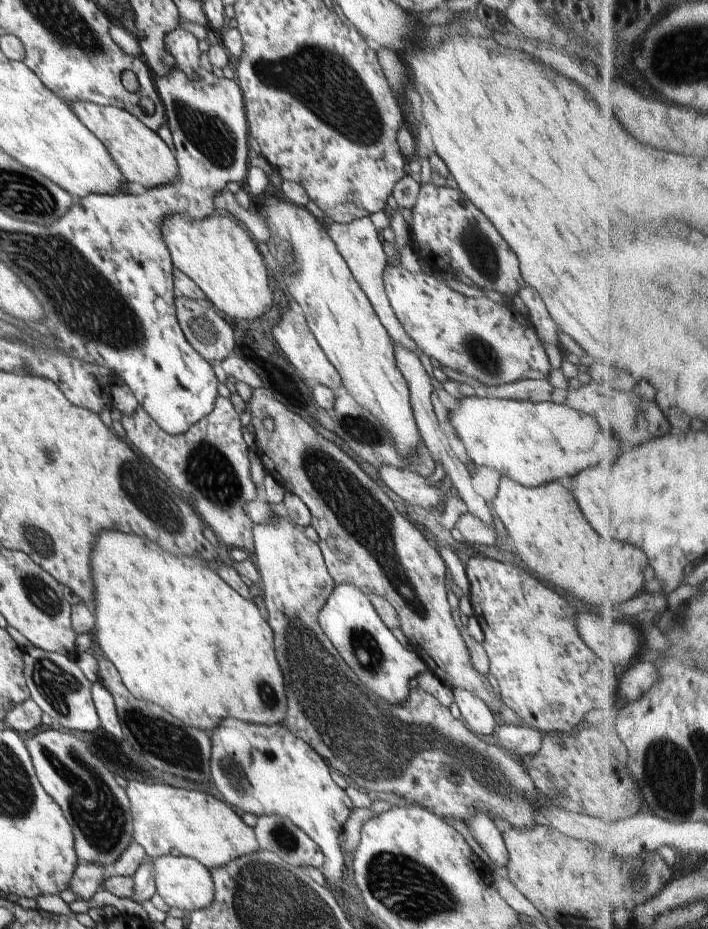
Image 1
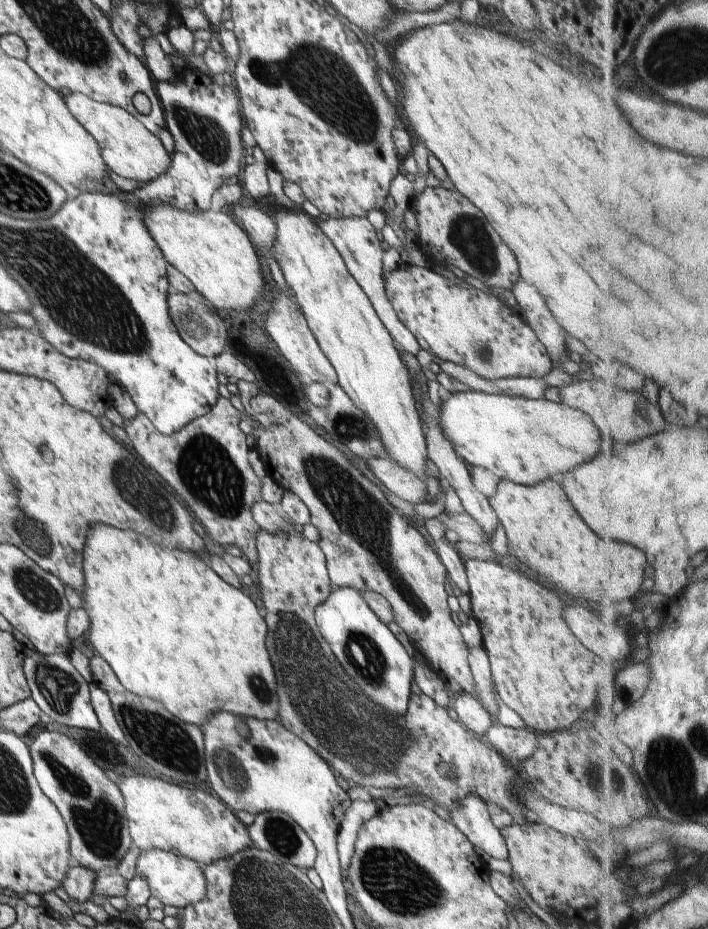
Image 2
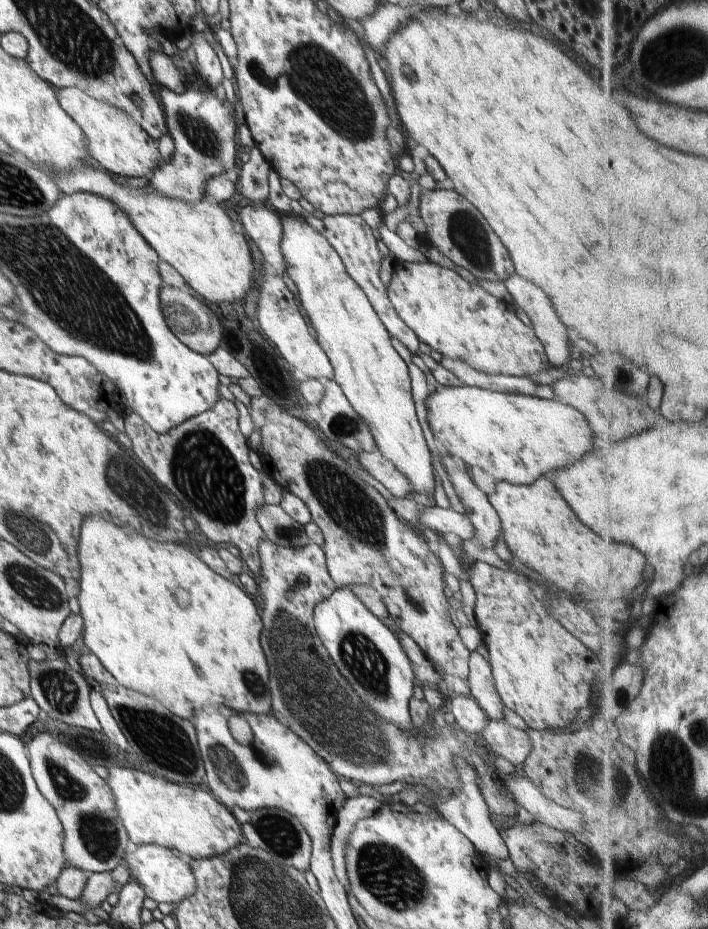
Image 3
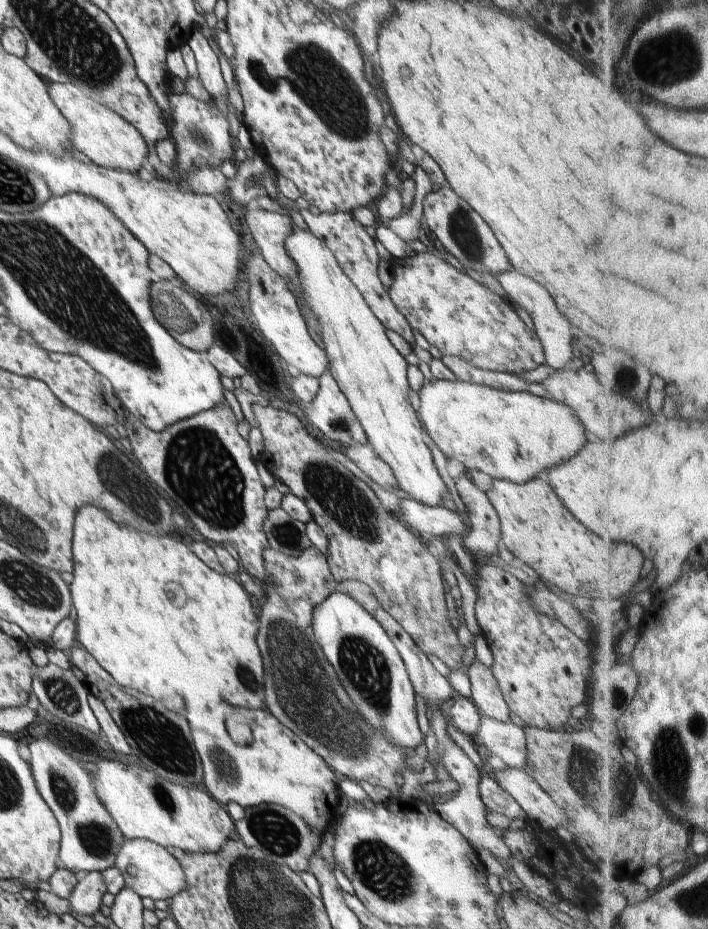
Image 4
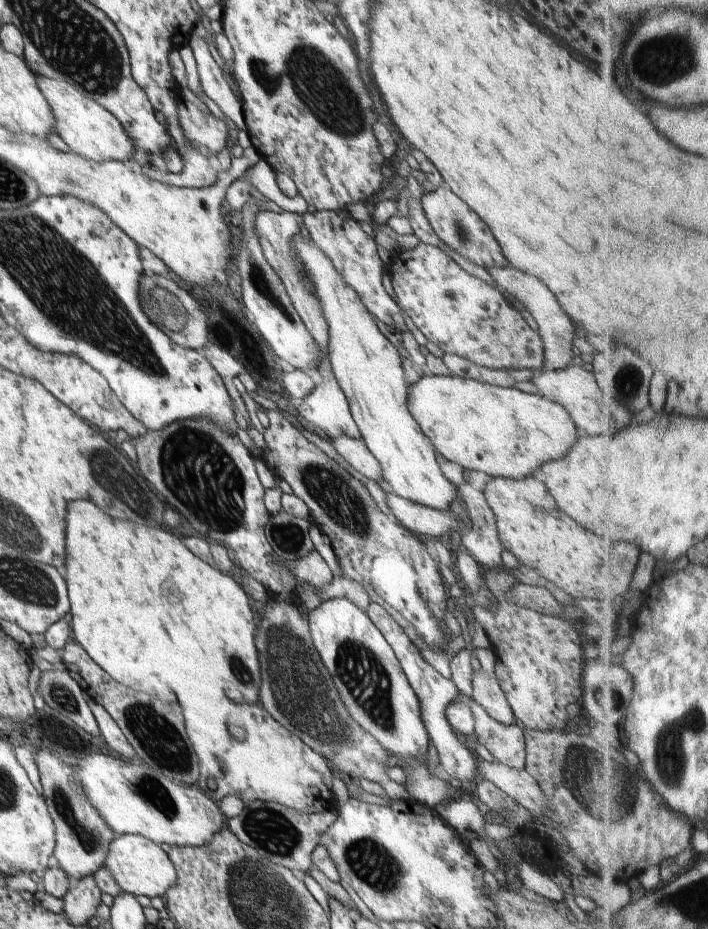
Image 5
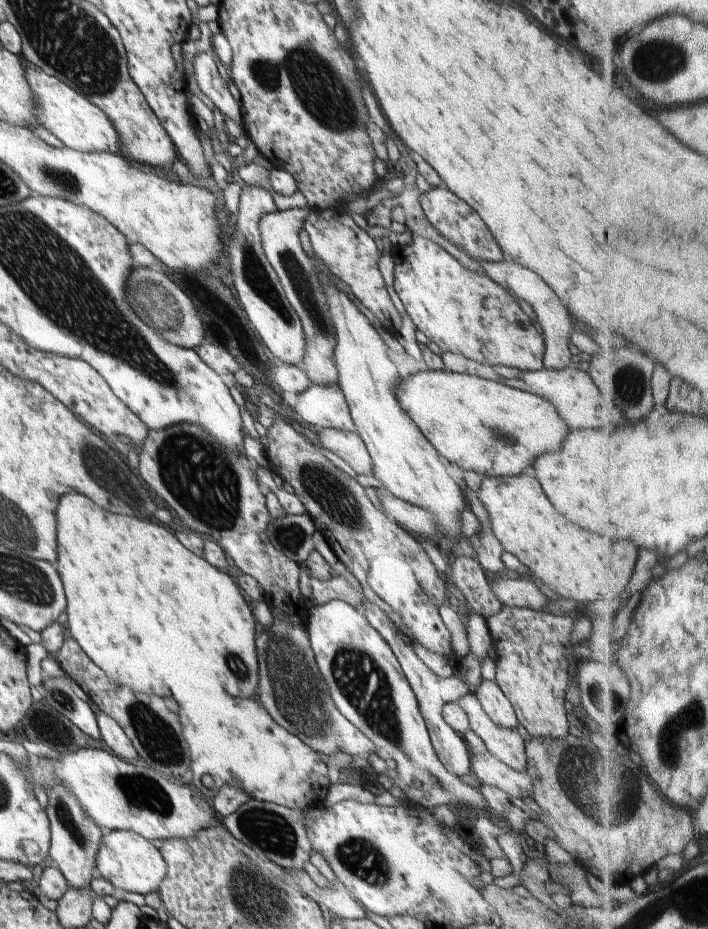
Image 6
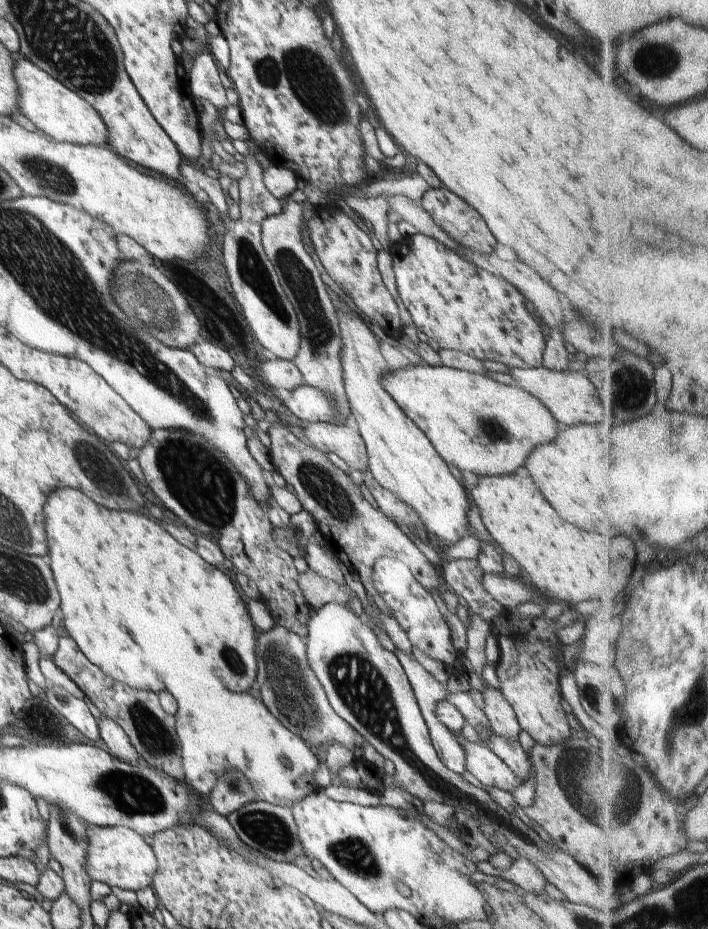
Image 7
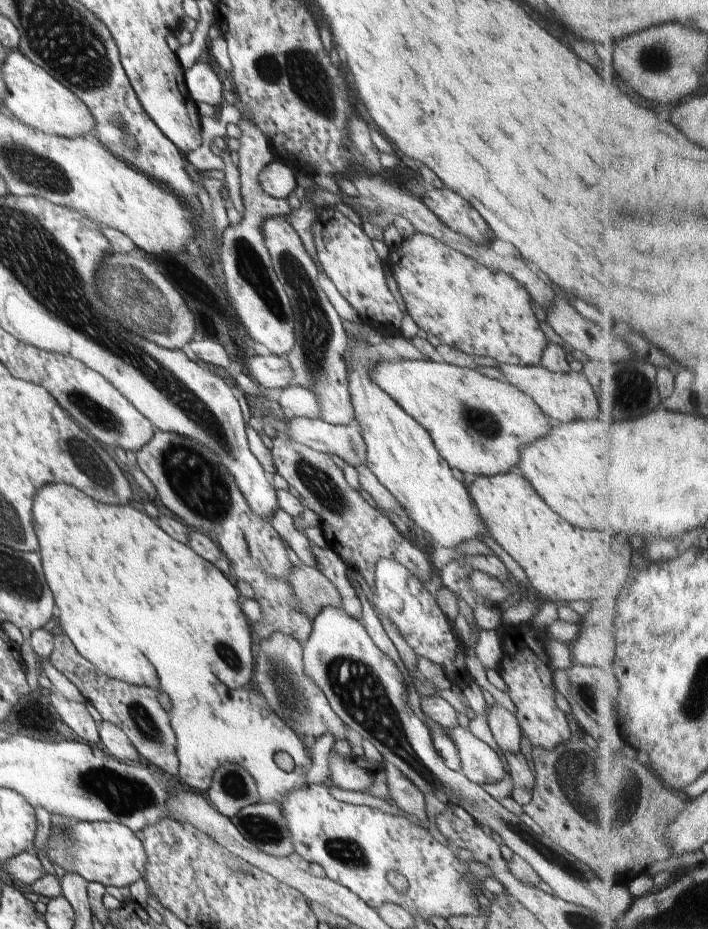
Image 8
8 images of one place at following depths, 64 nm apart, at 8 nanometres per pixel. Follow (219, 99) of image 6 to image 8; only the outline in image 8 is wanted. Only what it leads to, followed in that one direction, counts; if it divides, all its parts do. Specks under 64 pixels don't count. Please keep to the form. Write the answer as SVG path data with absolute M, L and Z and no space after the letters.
M204 53L189 70L184 71L188 92L195 102L207 102L212 106L222 104L225 99L223 92L227 87L220 82L218 75L207 59L209 53Z

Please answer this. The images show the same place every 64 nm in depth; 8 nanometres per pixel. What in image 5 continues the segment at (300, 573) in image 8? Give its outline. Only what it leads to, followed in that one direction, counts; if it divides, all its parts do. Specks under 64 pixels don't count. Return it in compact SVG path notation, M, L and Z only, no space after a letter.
M335 576L335 579L328 586L322 586L319 597L322 601L345 598L363 611L367 611L368 606L373 603L366 592L366 587L360 582L347 579L344 576Z

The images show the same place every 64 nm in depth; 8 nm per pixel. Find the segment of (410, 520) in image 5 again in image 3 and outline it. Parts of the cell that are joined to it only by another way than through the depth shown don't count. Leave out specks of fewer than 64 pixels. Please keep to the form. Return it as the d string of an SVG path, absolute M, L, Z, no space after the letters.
M425 506L419 514L418 520L427 529L440 537L444 532L454 532L464 539L473 539L476 530L472 522L466 519L466 514L457 513L453 509L439 506Z

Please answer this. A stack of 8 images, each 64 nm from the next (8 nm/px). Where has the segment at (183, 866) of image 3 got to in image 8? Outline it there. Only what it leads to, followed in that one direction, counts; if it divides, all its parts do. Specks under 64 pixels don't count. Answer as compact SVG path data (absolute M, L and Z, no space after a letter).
M75 821L70 828L64 828L58 834L51 832L44 854L60 872L76 872L88 882L122 887L146 878L148 856L142 841L127 826L114 821Z

